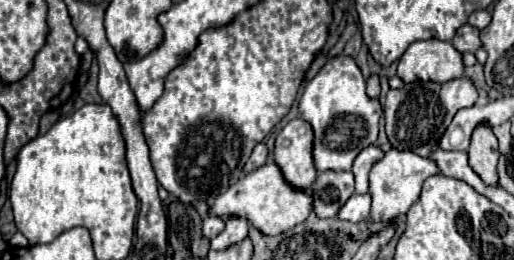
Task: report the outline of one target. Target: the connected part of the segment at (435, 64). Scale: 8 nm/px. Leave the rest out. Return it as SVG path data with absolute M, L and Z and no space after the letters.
M420 40L410 44L398 62L398 76L404 82L450 82L464 76L462 54L452 42L442 40Z

